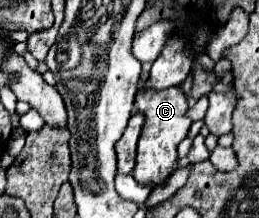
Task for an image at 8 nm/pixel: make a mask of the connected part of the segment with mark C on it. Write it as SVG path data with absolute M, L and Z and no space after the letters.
M168 87L168 89L144 89L136 93L134 107L144 115L144 127L138 139L138 157L136 167L132 171L134 179L138 183L162 183L172 171L178 161L176 147L182 139L186 139L186 133L192 125L190 119L186 119L188 109L188 97L180 87Z

